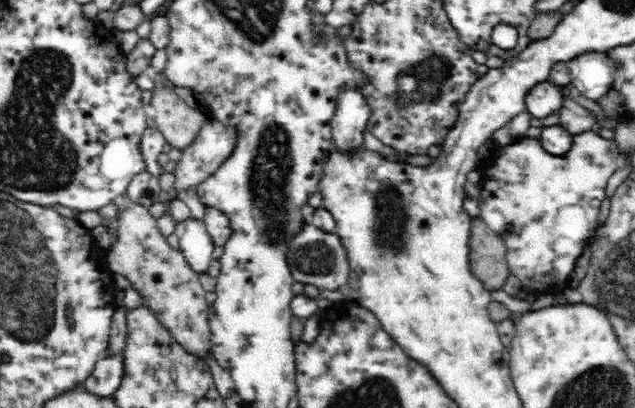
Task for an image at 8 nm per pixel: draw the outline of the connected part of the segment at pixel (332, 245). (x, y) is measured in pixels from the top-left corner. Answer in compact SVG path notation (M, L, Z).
M306 226L295 236L289 248L289 265L295 281L314 284L320 290L345 289L350 276L350 265L341 238L318 228Z

